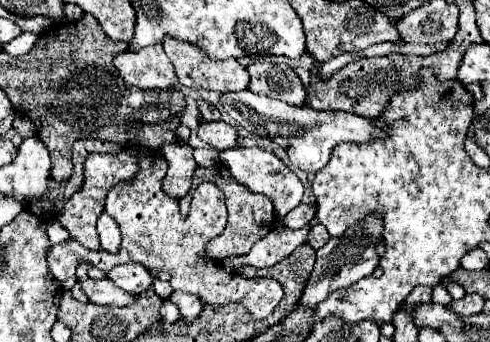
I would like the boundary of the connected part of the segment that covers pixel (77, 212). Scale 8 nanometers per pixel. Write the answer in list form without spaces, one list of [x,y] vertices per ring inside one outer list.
[[[123,150],[119,154],[91,154],[85,160],[83,188],[65,202],[65,206],[63,206],[63,210],[59,212],[59,218],[57,218],[63,224],[63,228],[71,234],[73,240],[77,240],[79,244],[83,244],[89,250],[99,250],[99,236],[97,236],[97,230],[95,230],[95,222],[97,222],[99,214],[103,212],[105,196],[107,196],[107,192],[113,184],[133,180],[137,170],[139,170],[137,158],[127,150]]]

